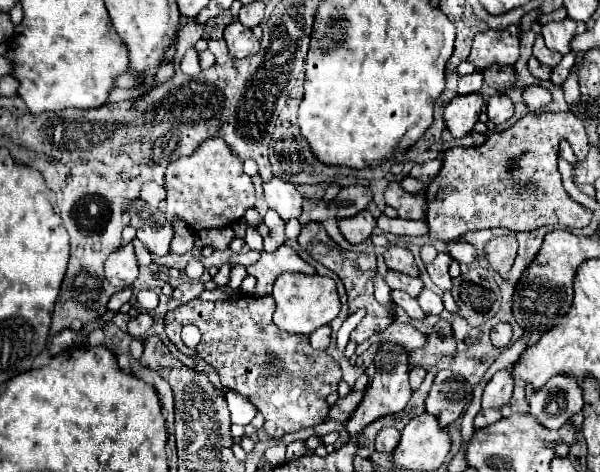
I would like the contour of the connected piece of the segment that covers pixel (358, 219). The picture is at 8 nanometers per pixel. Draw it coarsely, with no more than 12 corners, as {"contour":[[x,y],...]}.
{"contour":[[368,210],[338,220],[350,244],[364,242],[376,228]]}

